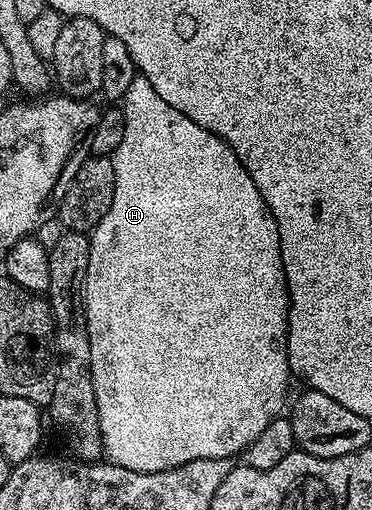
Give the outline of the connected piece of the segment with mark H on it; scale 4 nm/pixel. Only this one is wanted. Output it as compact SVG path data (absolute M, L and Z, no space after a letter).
M138 75L132 82L128 94L120 101L120 107L126 121L124 122L124 139L120 141L120 146L114 151L112 157L112 167L114 169L112 206L108 210L108 214L104 214L104 218L94 228L94 231L89 233L88 278L86 279L84 293L86 329L88 330L88 342L92 350L92 390L96 394L98 421L102 431L102 450L105 459L109 463L119 464L128 470L136 470L137 472L159 472L160 470L175 468L184 462L196 462L200 458L230 460L234 458L237 452L238 455L245 453L246 447L254 441L256 434L260 434L260 430L264 430L264 426L268 426L268 422L272 422L281 413L278 411L281 410L282 403L286 400L286 387L289 386L290 380L292 381L292 373L288 366L288 350L286 349L286 323L290 312L290 298L286 291L286 275L282 269L282 251L280 250L278 227L275 221L268 222L268 218L262 216L264 214L262 207L264 207L265 203L262 199L256 200L256 198L262 198L260 190L256 190L256 182L252 182L248 170L244 170L240 158L236 158L234 151L215 132L204 130L204 126L196 126L196 122L192 122L192 118L188 118L184 114L180 114L180 110L168 106L168 102L164 102L164 98L160 98L160 94L156 94L156 90L152 90L152 82L148 82L141 75Z

